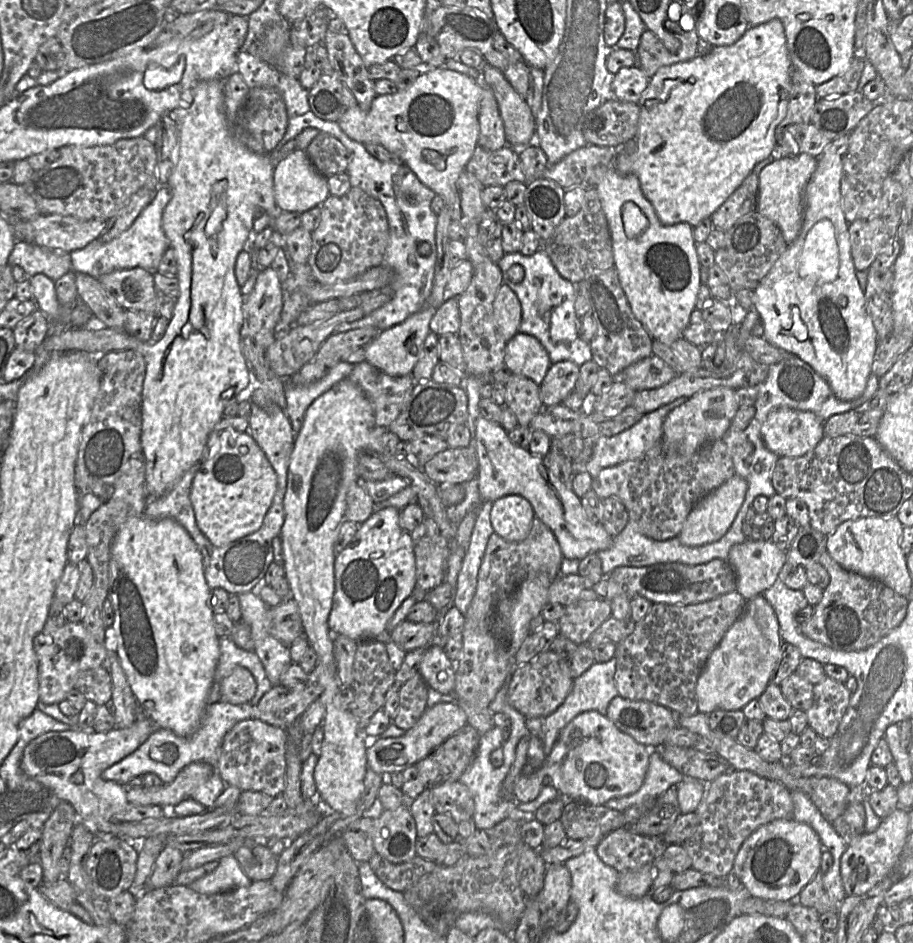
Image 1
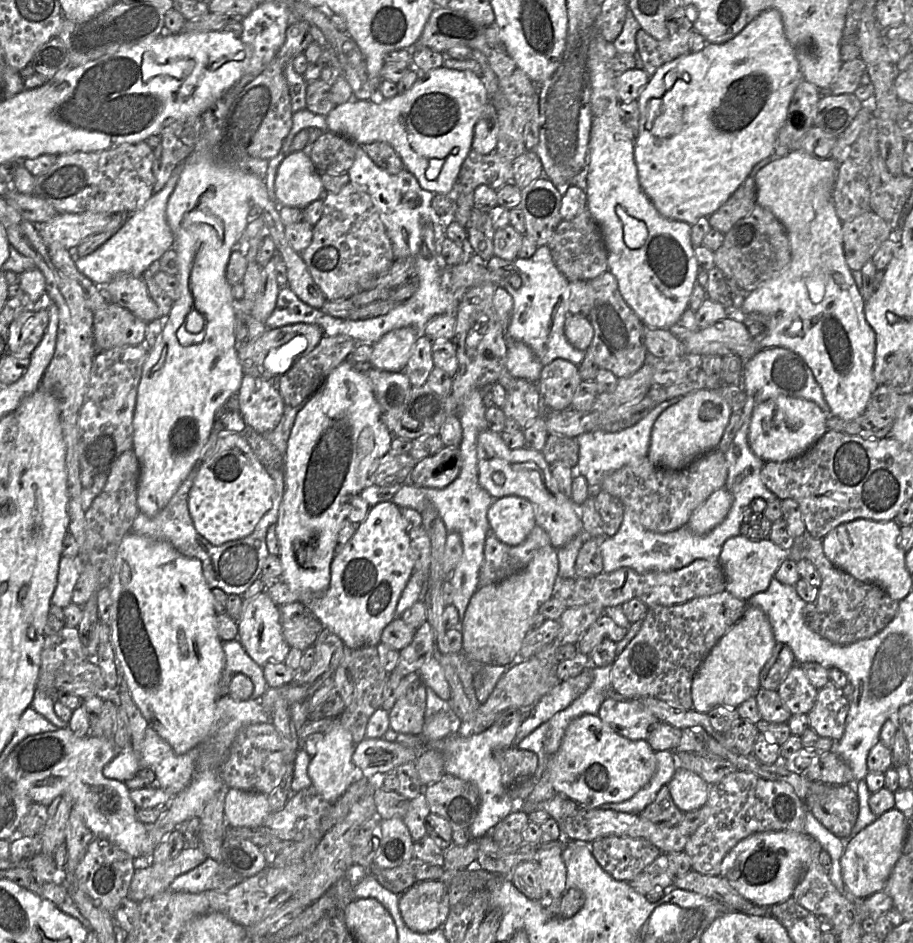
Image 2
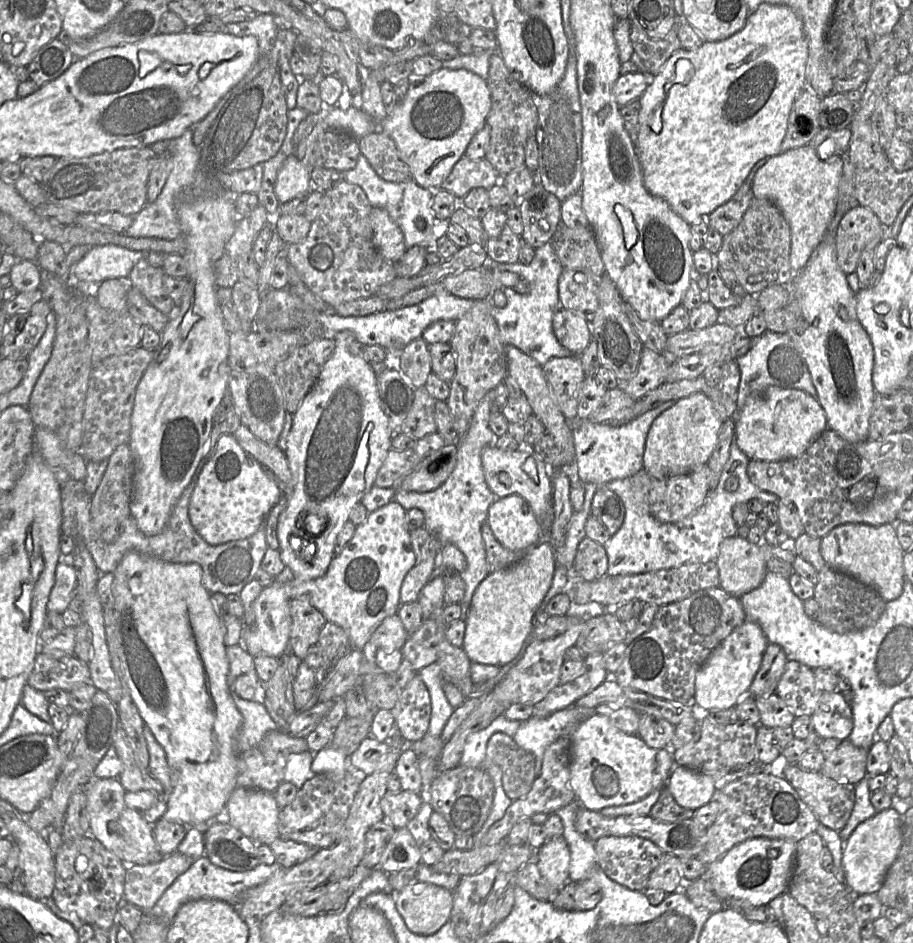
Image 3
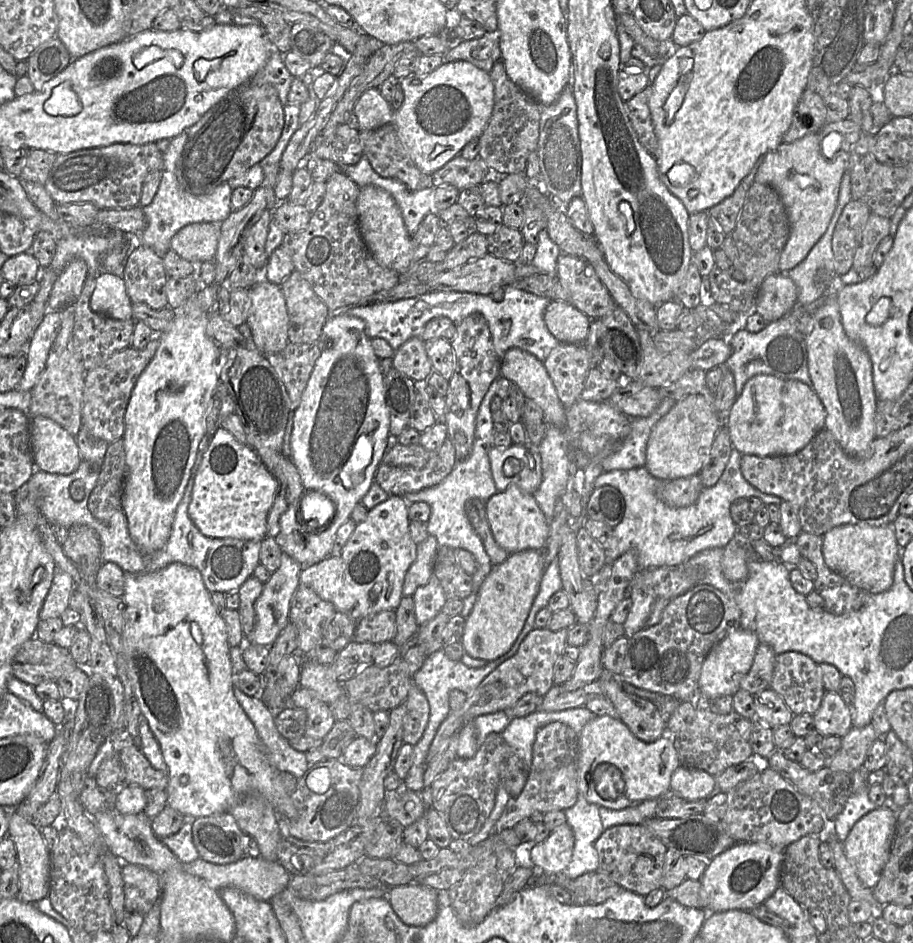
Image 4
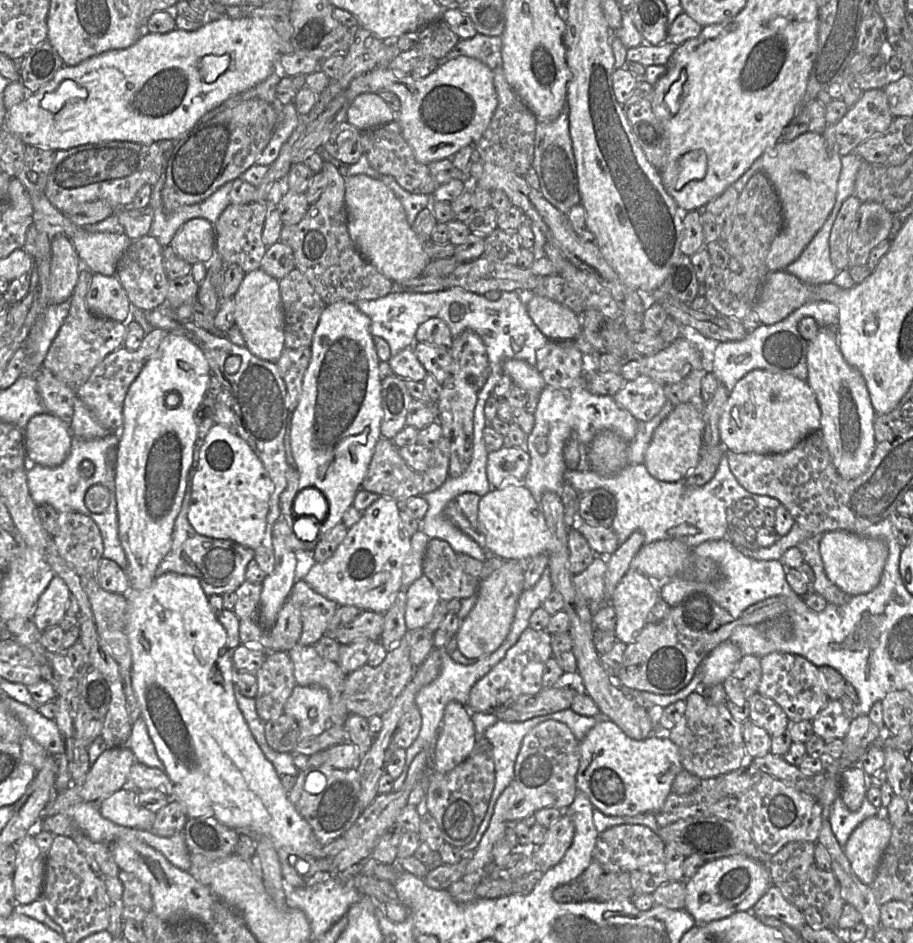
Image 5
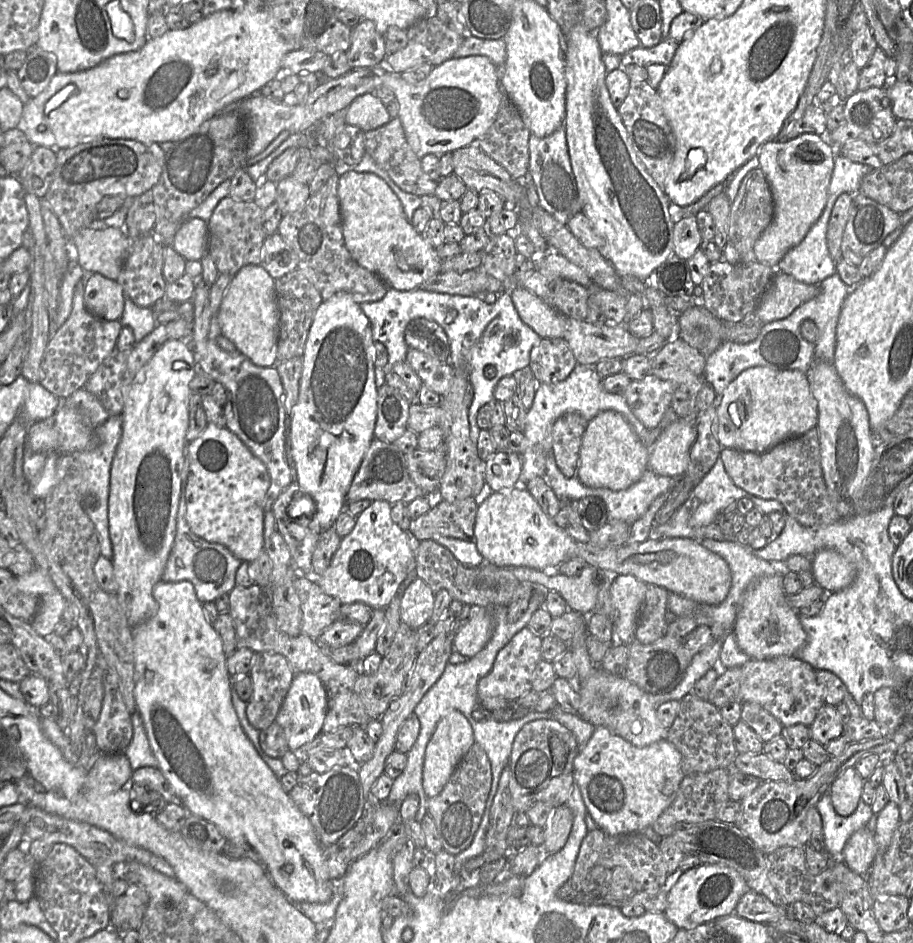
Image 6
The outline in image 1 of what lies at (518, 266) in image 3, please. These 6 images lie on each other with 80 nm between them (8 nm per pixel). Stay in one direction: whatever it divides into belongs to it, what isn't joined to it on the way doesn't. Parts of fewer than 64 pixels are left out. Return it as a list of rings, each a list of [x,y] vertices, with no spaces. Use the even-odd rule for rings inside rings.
[[[540,248],[531,256],[525,256],[520,251],[505,253],[497,265],[503,274],[503,284],[511,288],[521,303],[522,319],[518,332],[537,338],[547,350],[552,364],[571,361],[580,367],[592,360],[590,342],[584,341],[579,334],[580,318],[575,313],[577,287],[559,274],[546,252]],[[515,264],[524,269],[520,283],[513,283],[508,278],[508,270]]]

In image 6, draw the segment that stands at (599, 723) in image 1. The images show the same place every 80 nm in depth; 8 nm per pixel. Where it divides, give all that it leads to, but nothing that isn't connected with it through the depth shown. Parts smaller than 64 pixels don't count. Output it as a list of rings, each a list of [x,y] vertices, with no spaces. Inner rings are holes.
[[[605,726],[595,727],[592,737],[584,747],[580,747],[580,751],[574,761],[574,781],[579,786],[584,803],[588,810],[588,813],[593,818],[598,828],[608,835],[621,835],[632,833],[643,833],[647,827],[652,827],[653,823],[660,816],[660,814],[671,804],[676,797],[676,793],[679,784],[684,776],[681,764],[681,754],[676,747],[668,741],[668,739],[661,739],[654,743],[651,743],[645,747],[637,747],[615,734],[609,728]]]

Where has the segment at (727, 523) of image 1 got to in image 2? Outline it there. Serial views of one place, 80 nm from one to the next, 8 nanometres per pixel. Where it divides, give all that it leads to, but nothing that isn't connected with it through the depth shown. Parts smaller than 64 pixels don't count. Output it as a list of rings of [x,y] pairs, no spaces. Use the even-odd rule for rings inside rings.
[[[725,487],[714,491],[692,513],[687,526],[697,534],[710,532],[725,519],[732,501],[732,495]]]

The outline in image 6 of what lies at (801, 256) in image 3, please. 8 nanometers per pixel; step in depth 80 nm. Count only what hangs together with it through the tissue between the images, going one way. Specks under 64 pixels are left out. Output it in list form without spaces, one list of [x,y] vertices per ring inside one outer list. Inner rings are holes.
[[[804,133],[788,141],[770,140],[759,149],[757,157],[761,169],[771,187],[774,199],[774,216],[769,227],[754,245],[756,261],[776,268],[785,254],[797,246],[807,235],[810,228],[820,218],[828,199],[828,188],[834,168],[837,150],[825,136]]]

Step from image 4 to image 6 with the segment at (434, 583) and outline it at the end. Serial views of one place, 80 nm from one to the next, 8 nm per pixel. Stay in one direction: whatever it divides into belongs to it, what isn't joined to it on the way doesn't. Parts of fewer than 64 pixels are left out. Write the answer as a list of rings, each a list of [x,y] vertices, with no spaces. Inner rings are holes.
[[[416,577],[401,598],[400,615],[404,624],[418,629],[430,619],[434,608],[435,592],[421,578]]]

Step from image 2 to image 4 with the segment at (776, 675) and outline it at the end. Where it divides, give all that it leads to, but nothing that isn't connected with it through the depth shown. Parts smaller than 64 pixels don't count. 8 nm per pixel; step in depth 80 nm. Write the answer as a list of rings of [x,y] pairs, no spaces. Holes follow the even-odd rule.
[[[759,643],[753,664],[742,679],[740,689],[747,691],[751,695],[769,689],[776,656],[777,654],[771,646]]]

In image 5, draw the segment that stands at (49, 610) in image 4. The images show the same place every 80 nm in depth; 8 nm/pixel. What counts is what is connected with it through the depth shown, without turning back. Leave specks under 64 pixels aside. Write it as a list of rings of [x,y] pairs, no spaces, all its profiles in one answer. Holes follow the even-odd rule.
[[[54,575],[40,596],[32,619],[41,632],[51,626],[59,625],[66,614],[70,595],[71,593],[64,580]]]

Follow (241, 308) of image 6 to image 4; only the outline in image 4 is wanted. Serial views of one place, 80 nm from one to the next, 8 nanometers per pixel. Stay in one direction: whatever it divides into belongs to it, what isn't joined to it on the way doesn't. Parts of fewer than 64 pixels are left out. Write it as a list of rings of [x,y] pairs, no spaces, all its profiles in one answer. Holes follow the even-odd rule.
[[[262,279],[249,289],[251,307],[248,312],[246,324],[252,332],[255,348],[263,355],[276,355],[282,352],[288,341],[289,316],[282,288],[279,285]]]

